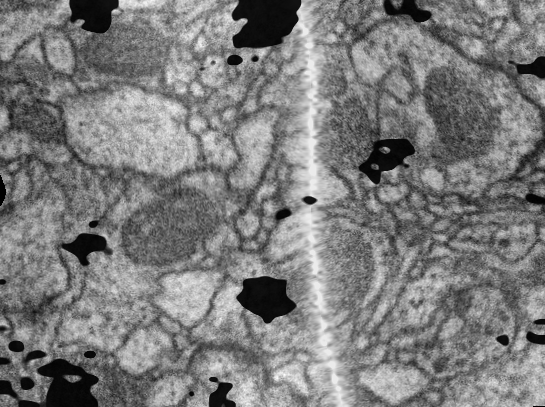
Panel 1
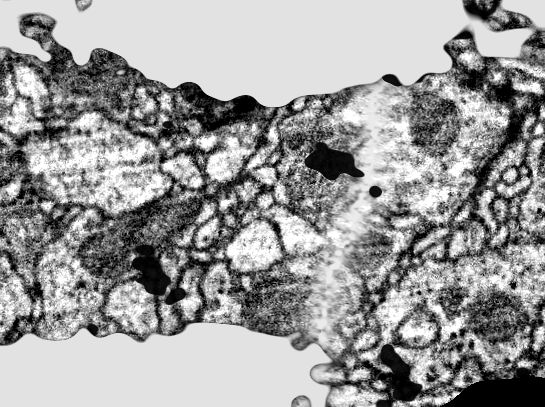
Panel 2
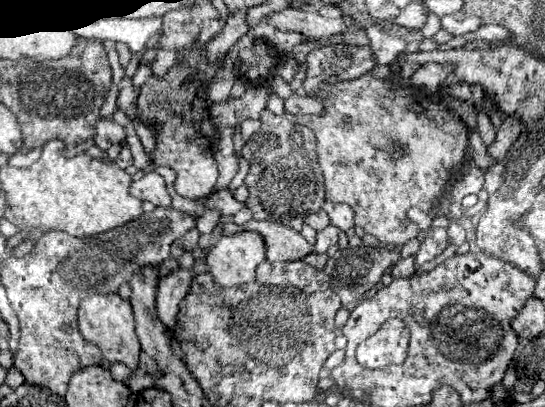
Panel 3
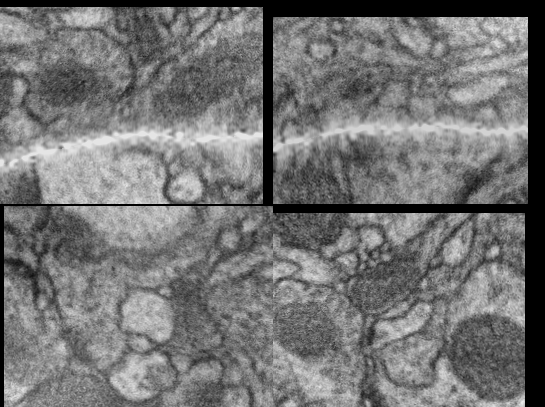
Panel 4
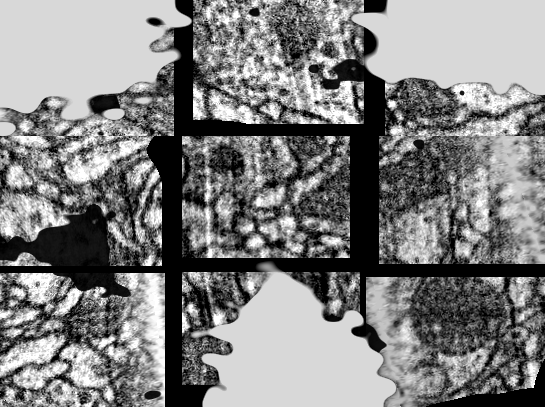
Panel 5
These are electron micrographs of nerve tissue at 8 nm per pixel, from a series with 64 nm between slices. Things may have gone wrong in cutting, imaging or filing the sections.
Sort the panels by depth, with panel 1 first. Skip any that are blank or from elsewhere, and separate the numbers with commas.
1, 2, 3, 4, 5

